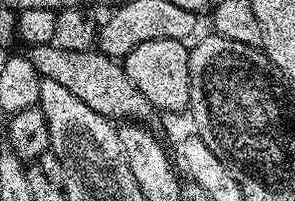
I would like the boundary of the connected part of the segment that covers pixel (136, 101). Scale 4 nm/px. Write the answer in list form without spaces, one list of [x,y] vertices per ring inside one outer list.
[[[53,45],[47,54],[52,62],[43,63],[43,77],[62,84],[62,88],[67,88],[73,96],[82,100],[82,104],[94,108],[94,112],[102,117],[109,120],[148,120],[144,118],[153,117],[151,104],[146,96],[142,96],[142,92],[138,92],[138,88],[130,80],[130,76],[126,76],[123,65],[117,59],[106,56],[98,48],[67,50]]]

